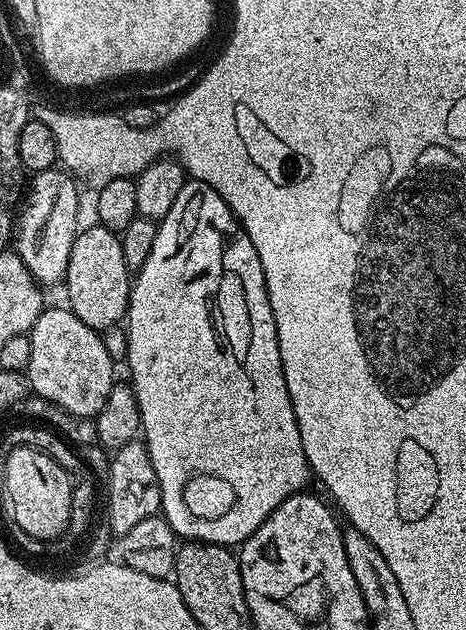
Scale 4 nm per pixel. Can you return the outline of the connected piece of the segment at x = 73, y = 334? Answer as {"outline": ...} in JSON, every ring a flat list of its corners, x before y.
{"outline":[[47,306,40,313,40,317,36,317,28,334,30,348,28,349,28,365,24,374,31,392,60,405,73,415,79,415,85,419,97,415,104,405,104,401,108,401,108,393,116,382,114,359,110,356,105,341,102,340,103,336,99,332,93,331,88,325,84,325,84,321,80,321,80,317,76,317,65,306]]}

